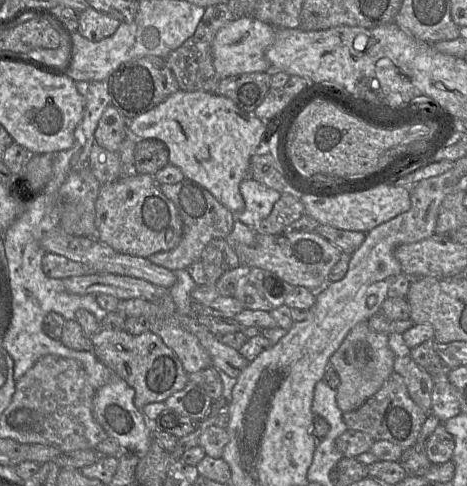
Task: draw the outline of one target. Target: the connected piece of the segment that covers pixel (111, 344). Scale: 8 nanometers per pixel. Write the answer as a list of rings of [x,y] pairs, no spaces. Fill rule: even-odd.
[[[101,328],[90,339],[93,353],[98,360],[135,390],[134,405],[139,410],[149,403],[164,402],[189,382],[188,373],[174,351],[158,335],[150,331],[133,336],[125,330],[113,331]]]

